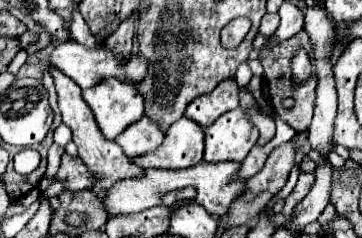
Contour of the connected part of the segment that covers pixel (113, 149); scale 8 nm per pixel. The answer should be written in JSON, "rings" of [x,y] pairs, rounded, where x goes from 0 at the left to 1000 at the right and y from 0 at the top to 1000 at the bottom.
{"rings":[[[138,290],[138,307],[144,307],[149,349],[155,349],[160,441],[166,441],[166,466],[171,466],[171,508],[199,542],[204,601],[210,601],[210,618],[215,618],[215,651],[221,651],[221,668],[232,676],[232,693],[243,702],[249,735],[260,744],[249,803],[260,811],[260,828],[271,836],[271,853],[293,878],[293,811],[298,811],[298,794],[304,794],[315,769],[326,769],[326,761],[387,744],[387,735],[398,727],[398,710],[376,702],[376,693],[337,643],[331,609],[320,609],[315,592],[293,592],[293,584],[287,584],[287,567],[276,559],[271,517],[265,517],[254,466],[243,458],[243,441],[238,441],[232,416],[227,416],[227,374],[221,374],[193,324],[177,324],[166,298]]]}

